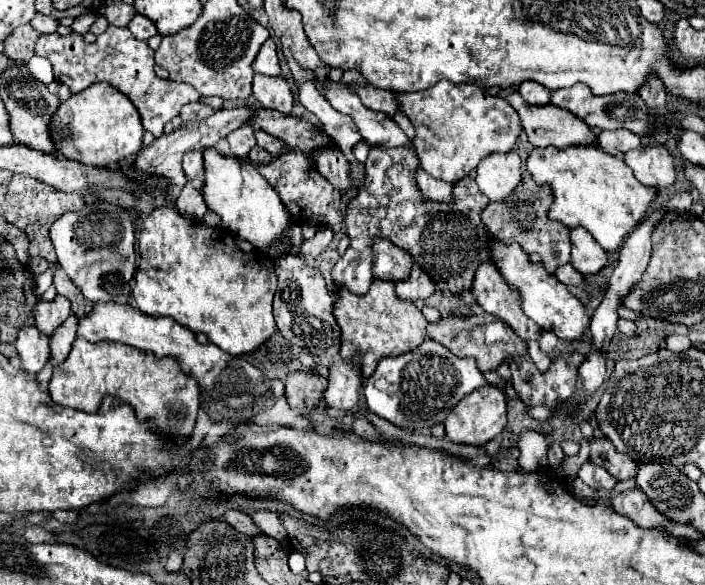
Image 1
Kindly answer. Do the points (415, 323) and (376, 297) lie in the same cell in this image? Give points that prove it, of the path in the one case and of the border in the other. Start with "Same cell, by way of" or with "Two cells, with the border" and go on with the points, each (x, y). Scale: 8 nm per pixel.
Same cell, by way of (401, 310)

